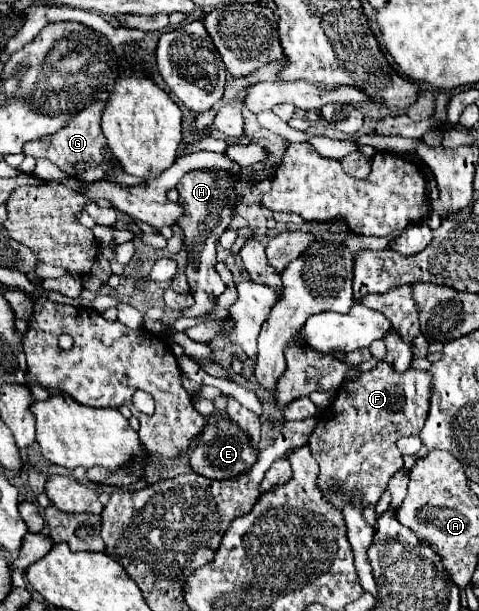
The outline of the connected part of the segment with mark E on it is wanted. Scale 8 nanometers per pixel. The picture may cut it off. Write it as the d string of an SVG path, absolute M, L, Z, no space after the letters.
M215 410L211 416L207 416L207 428L203 428L203 434L199 434L197 446L189 456L189 466L193 472L197 472L205 478L231 480L231 478L247 472L247 468L251 468L251 464L255 464L255 460L257 460L257 448L253 448L249 434L243 432L221 410Z

